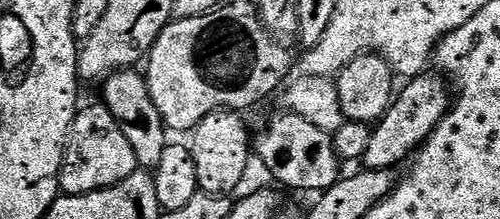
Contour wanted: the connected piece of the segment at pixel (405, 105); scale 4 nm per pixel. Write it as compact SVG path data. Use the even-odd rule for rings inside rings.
M429 70L420 76L412 77L406 84L409 85L402 92L400 89L394 95L393 102L388 110L381 115L381 119L374 125L373 134L368 140L367 153L364 154L364 158L361 161L365 168L393 170L396 169L396 164L403 163L405 159L406 163L420 149L421 145L425 143L425 139L436 130L439 122L443 122L443 118L449 112L451 107L451 84L444 75Z

